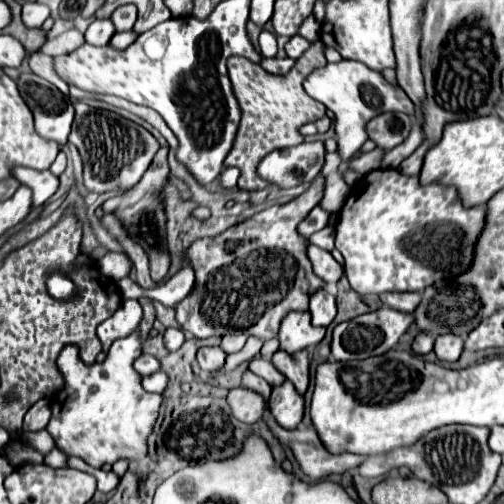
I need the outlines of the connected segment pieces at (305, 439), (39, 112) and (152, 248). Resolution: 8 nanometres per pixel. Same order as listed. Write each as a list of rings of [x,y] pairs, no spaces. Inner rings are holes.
[[[265,410],[263,420],[269,424],[269,428],[275,432],[275,436],[293,448],[293,454],[305,474],[309,474],[315,480],[327,478],[331,474],[343,474],[347,470],[357,468],[365,456],[361,454],[351,454],[351,452],[341,452],[341,454],[331,454],[327,448],[323,448],[323,442],[319,440],[317,432],[313,428],[295,428],[295,430],[285,430],[277,426],[275,418],[271,416],[269,410]],[[317,440],[317,448],[311,444]]]
[[[25,72],[17,78],[17,88],[35,118],[35,130],[47,140],[65,144],[71,124],[73,106],[65,94],[61,94],[51,82],[39,78],[33,72]]]
[[[161,148],[155,154],[155,160],[151,162],[151,166],[147,168],[147,172],[143,174],[143,178],[139,180],[139,184],[135,184],[133,188],[129,188],[123,194],[117,194],[113,198],[109,198],[103,204],[103,212],[113,212],[123,228],[127,230],[129,238],[137,244],[143,246],[143,250],[151,256],[151,272],[153,272],[153,280],[161,282],[167,274],[169,268],[169,254],[167,254],[167,242],[165,242],[165,206],[163,206],[163,186],[167,184],[169,178],[169,164],[167,164],[167,148]]]

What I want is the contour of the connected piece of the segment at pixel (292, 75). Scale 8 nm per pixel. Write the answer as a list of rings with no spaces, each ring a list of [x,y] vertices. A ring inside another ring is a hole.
[[[311,44],[307,52],[303,52],[303,56],[297,58],[295,66],[283,76],[269,74],[259,64],[244,57],[232,56],[227,60],[228,74],[233,82],[233,92],[241,106],[241,126],[239,126],[235,144],[229,156],[225,158],[225,166],[237,166],[241,170],[241,176],[237,180],[239,190],[251,192],[251,190],[261,190],[269,186],[267,182],[259,180],[259,176],[255,176],[255,164],[259,164],[259,160],[267,156],[267,152],[287,148],[293,144],[301,144],[303,136],[299,134],[299,126],[307,122],[315,122],[325,116],[325,106],[309,98],[307,92],[303,92],[303,82],[301,82],[303,76],[307,76],[307,72],[323,64],[327,64],[325,48],[317,48],[317,44]]]

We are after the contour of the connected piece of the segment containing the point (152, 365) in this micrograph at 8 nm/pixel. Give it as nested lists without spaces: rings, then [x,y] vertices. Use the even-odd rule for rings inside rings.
[[[141,354],[137,360],[135,360],[135,370],[141,374],[141,376],[149,376],[153,372],[157,372],[161,368],[159,360],[155,356],[149,356],[149,354]]]

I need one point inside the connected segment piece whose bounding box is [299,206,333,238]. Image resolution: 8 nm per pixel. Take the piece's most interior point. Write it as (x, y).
(318, 218)

